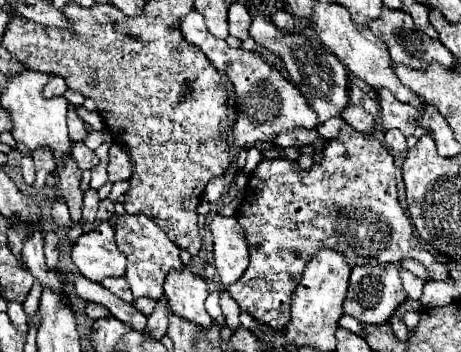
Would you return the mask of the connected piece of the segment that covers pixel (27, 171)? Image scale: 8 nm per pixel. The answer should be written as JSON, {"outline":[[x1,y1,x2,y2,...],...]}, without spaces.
{"outline":[[24,156,22,158,22,176,24,176,24,182,26,184,34,184,34,178,36,178,36,170,34,170,34,162,32,162,32,156]]}

